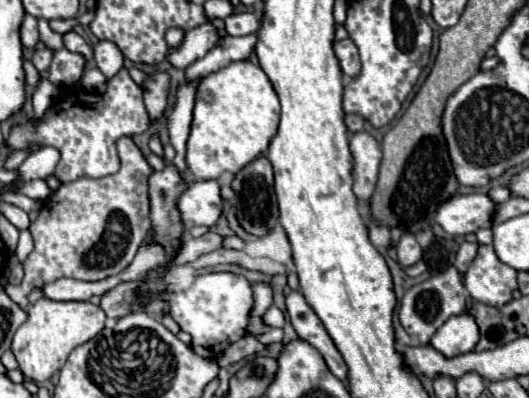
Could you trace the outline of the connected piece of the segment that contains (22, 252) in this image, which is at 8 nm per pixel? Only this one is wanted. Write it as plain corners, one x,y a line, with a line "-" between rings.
23,230
21,236
19,236
19,244
17,244
17,258
19,260
25,260
25,256
31,252
34,248
33,238
31,238
31,232
29,230

